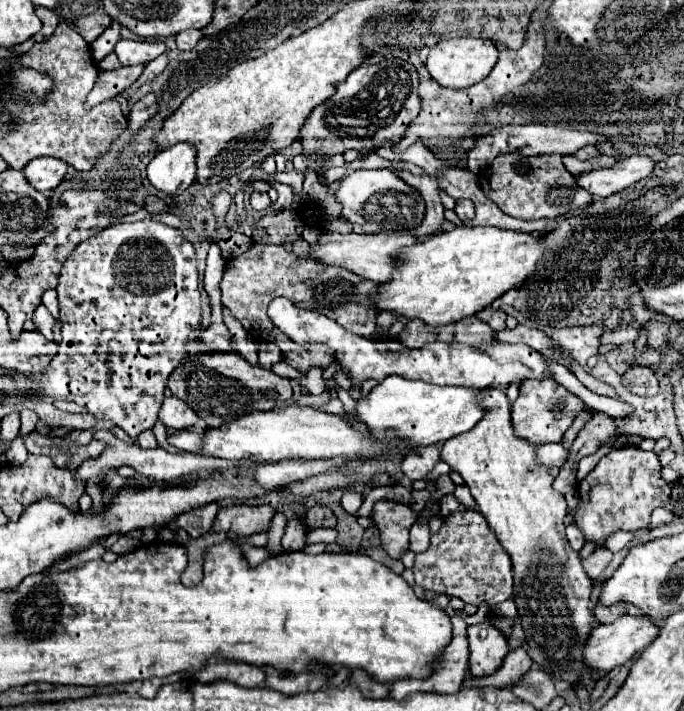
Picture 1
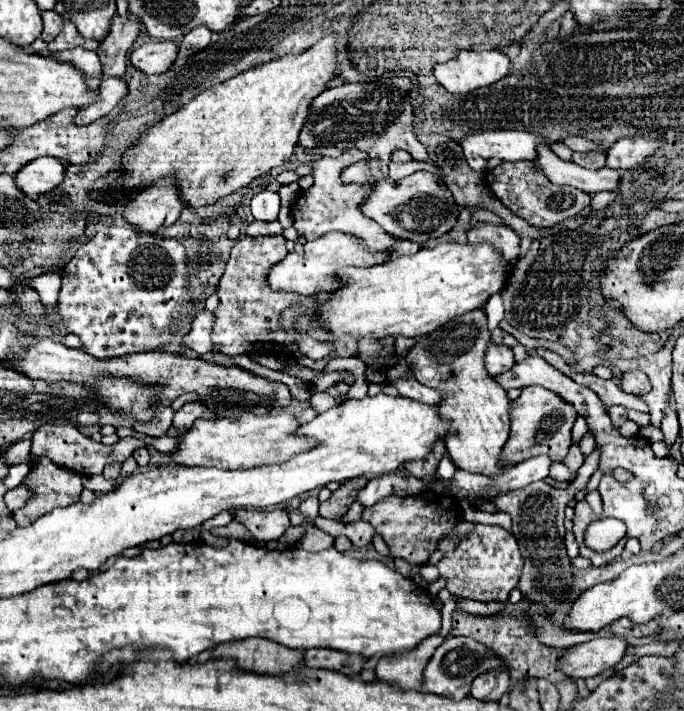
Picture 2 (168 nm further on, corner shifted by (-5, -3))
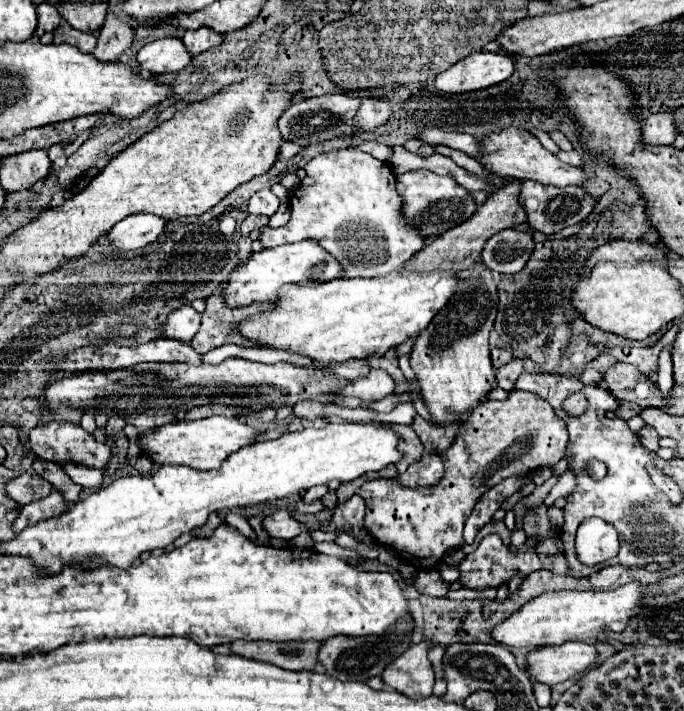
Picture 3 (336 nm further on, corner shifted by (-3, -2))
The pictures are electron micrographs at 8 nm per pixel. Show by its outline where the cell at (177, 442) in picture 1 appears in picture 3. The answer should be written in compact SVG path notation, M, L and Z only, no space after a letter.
M50 422L44 426L36 426L30 432L30 446L38 458L44 458L44 460L50 460L56 464L74 462L74 464L82 464L88 468L106 468L106 464L110 462L110 456L112 456L110 446L96 442L92 434L88 434L86 430L82 430L80 426L74 426L70 422Z

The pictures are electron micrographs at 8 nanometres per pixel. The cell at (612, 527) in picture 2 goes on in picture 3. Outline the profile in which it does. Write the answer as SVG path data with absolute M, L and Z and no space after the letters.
M588 518L580 524L578 534L576 534L576 554L582 564L596 566L604 560L614 558L618 554L618 550L620 550L620 538L618 538L618 532L612 524L606 524L602 518Z

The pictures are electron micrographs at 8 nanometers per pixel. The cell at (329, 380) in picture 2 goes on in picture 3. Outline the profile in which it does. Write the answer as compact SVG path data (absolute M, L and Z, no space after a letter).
M370 370L366 376L350 380L336 394L338 396L356 396L360 400L380 400L386 394L394 392L394 380L384 370Z

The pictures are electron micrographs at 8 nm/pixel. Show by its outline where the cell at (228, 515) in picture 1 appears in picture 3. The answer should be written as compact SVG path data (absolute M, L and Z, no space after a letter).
M278 510L262 520L262 528L268 532L272 538L282 538L282 540L292 540L300 532L304 532L304 524L298 522L288 510Z

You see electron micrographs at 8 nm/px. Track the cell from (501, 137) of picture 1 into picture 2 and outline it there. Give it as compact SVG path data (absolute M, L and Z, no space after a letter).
M484 131L484 133L476 133L476 135L468 135L460 141L462 153L468 161L468 165L472 165L474 171L484 173L494 169L496 165L504 163L504 161L532 161L536 157L536 145L546 143L542 137L536 137L534 133L524 133L524 131Z

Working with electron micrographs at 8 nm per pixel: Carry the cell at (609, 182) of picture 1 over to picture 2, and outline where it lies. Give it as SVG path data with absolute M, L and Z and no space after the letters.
M538 145L536 153L536 169L540 169L554 185L570 185L588 195L598 191L614 191L618 187L618 171L614 169L584 169L572 161L562 161L548 145Z

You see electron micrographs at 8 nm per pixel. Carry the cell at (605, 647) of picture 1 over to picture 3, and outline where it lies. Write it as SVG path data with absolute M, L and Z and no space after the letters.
M570 640L560 646L542 646L528 654L528 674L538 682L554 686L576 674L588 672L598 660L592 644Z

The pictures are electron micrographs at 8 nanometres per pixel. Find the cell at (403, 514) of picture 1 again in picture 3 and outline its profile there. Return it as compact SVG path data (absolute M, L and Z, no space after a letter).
M514 390L504 402L486 400L474 408L462 434L444 452L446 476L436 486L414 490L378 478L358 488L358 494L366 500L364 526L376 542L392 546L416 570L432 570L446 552L464 544L464 520L486 488L520 472L554 466L566 454L566 444L566 424L534 392Z

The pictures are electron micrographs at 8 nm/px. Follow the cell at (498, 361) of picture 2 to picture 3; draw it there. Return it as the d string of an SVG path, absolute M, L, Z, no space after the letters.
M514 358L514 360L510 360L508 364L500 366L500 368L496 370L498 386L504 388L504 390L508 390L508 392L514 390L514 382L516 382L516 378L520 376L520 372L522 372L522 360L518 360L518 358Z

